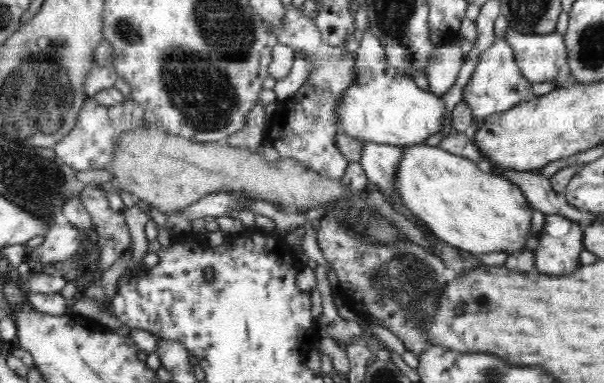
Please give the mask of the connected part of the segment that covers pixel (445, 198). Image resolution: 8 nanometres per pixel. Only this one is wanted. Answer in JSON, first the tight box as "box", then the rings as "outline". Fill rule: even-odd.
{"box":[394,143,536,257],"outline":[[[413,143],[410,145],[404,145],[403,146],[403,153],[401,156],[401,159],[399,160],[398,166],[397,166],[397,175],[394,177],[394,186],[397,192],[397,196],[401,198],[402,204],[405,208],[410,209],[412,213],[416,216],[418,216],[427,226],[428,228],[437,236],[437,238],[441,239],[447,244],[452,245],[453,247],[456,247],[458,249],[465,250],[466,252],[469,252],[471,255],[475,255],[476,257],[479,254],[484,254],[488,252],[496,252],[496,251],[503,251],[507,254],[507,256],[510,256],[512,253],[515,253],[518,251],[523,251],[524,249],[531,249],[530,248],[530,236],[535,236],[534,240],[536,240],[536,235],[530,234],[530,220],[532,220],[532,207],[530,207],[530,204],[528,204],[526,197],[524,196],[524,193],[514,184],[512,183],[508,178],[505,178],[504,176],[501,176],[500,174],[492,173],[490,170],[487,170],[486,168],[483,169],[481,165],[475,163],[473,160],[470,160],[469,158],[466,158],[464,155],[458,156],[456,153],[450,152],[448,149],[442,149],[440,147],[440,144],[438,145],[424,145],[424,143]]]}

